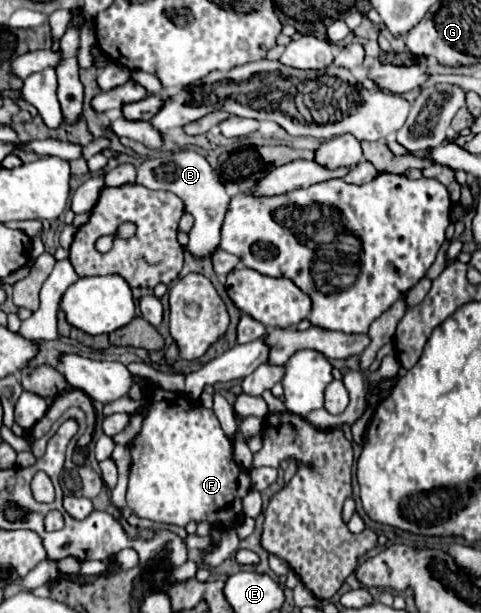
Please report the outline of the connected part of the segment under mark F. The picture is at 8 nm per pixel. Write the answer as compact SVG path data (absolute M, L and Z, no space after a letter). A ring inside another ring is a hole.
M153 386L149 390L147 410L149 414L145 416L143 428L133 438L129 448L133 462L127 488L127 506L133 510L133 514L163 524L187 526L191 520L207 520L211 524L231 528L233 520L239 520L243 516L241 500L249 492L251 480L249 474L235 464L233 442L223 434L213 410L195 404L183 392L167 392L159 386Z

